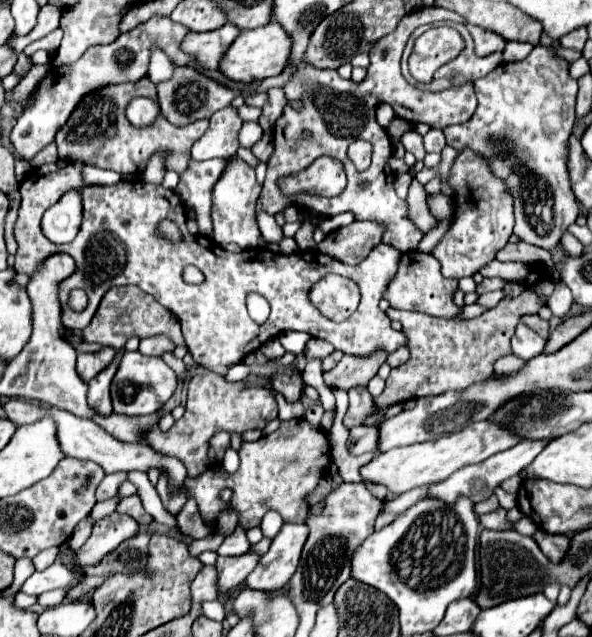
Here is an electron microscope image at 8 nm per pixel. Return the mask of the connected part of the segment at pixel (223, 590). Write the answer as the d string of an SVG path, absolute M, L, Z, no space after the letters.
M248 552L244 556L232 556L232 558L222 558L218 556L216 570L218 570L218 592L222 596L232 594L238 586L246 582L246 576L256 568L260 556Z

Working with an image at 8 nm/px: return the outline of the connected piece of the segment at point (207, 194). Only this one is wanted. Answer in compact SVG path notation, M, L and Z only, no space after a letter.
M190 160L190 166L180 176L180 184L176 188L186 208L196 210L196 222L198 222L200 234L210 239L213 236L213 224L208 214L212 207L212 186L220 178L224 166L226 166L226 160L206 160L206 162Z

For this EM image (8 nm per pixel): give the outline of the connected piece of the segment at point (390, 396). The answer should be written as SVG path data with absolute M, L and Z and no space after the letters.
M552 270L548 280L540 286L540 290L536 294L526 288L520 296L502 298L496 308L492 308L472 320L460 320L460 318L442 320L442 318L434 318L434 316L428 316L422 312L390 308L386 314L392 320L400 320L404 326L404 332L408 334L410 360L390 372L384 392L374 398L374 404L378 404L378 412L374 412L374 416L368 416L362 424L370 426L370 424L378 422L386 414L386 410L394 404L400 404L400 402L406 402L412 398L420 398L420 396L438 396L448 390L464 390L472 384L488 380L492 376L494 362L500 356L512 354L510 338L512 338L520 318L524 314L538 312L542 306L540 294L544 294L544 298L550 296L558 282L560 282L560 274L556 270Z

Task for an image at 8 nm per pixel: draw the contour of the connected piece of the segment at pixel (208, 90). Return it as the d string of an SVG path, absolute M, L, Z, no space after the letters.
M176 66L172 80L162 82L156 88L158 88L162 114L168 118L170 124L176 124L176 126L186 126L186 124L192 124L196 120L210 118L216 110L230 106L232 98L236 96L234 90L220 86L218 82L198 74L194 68L188 68L188 66Z

